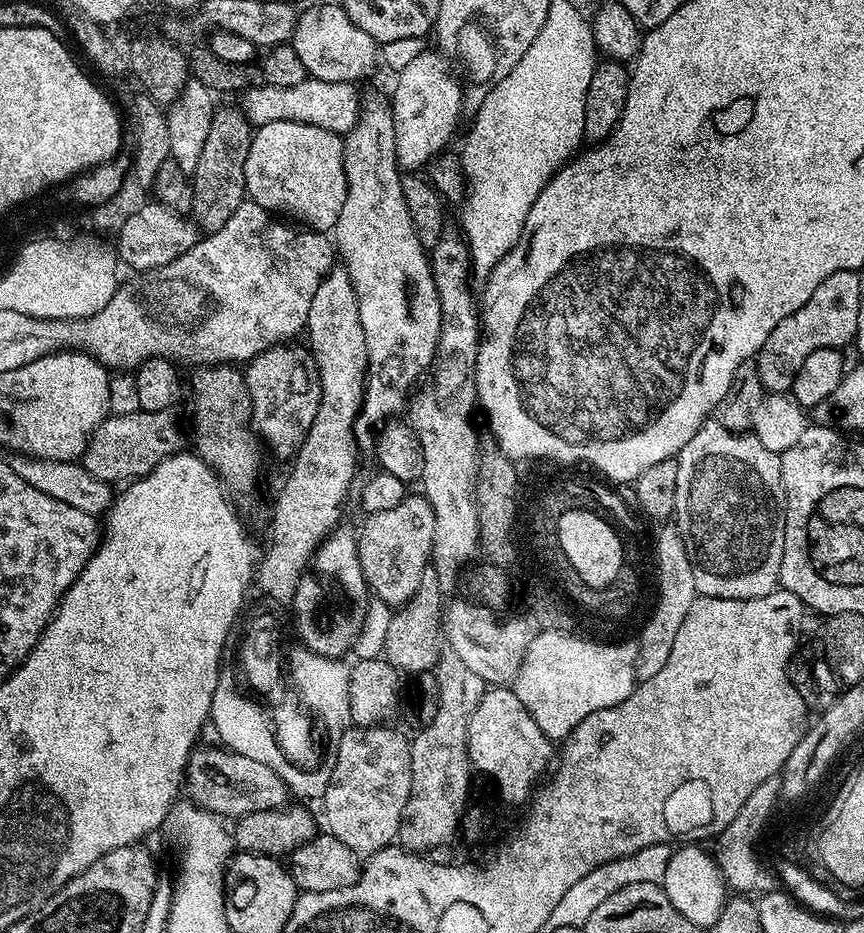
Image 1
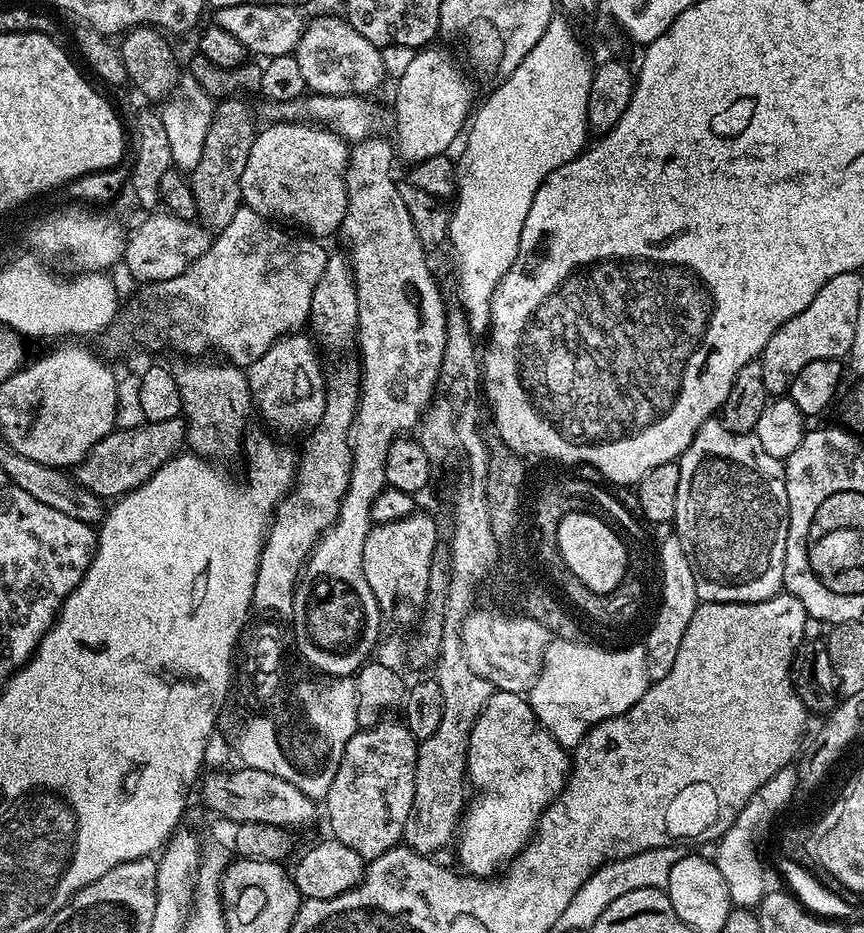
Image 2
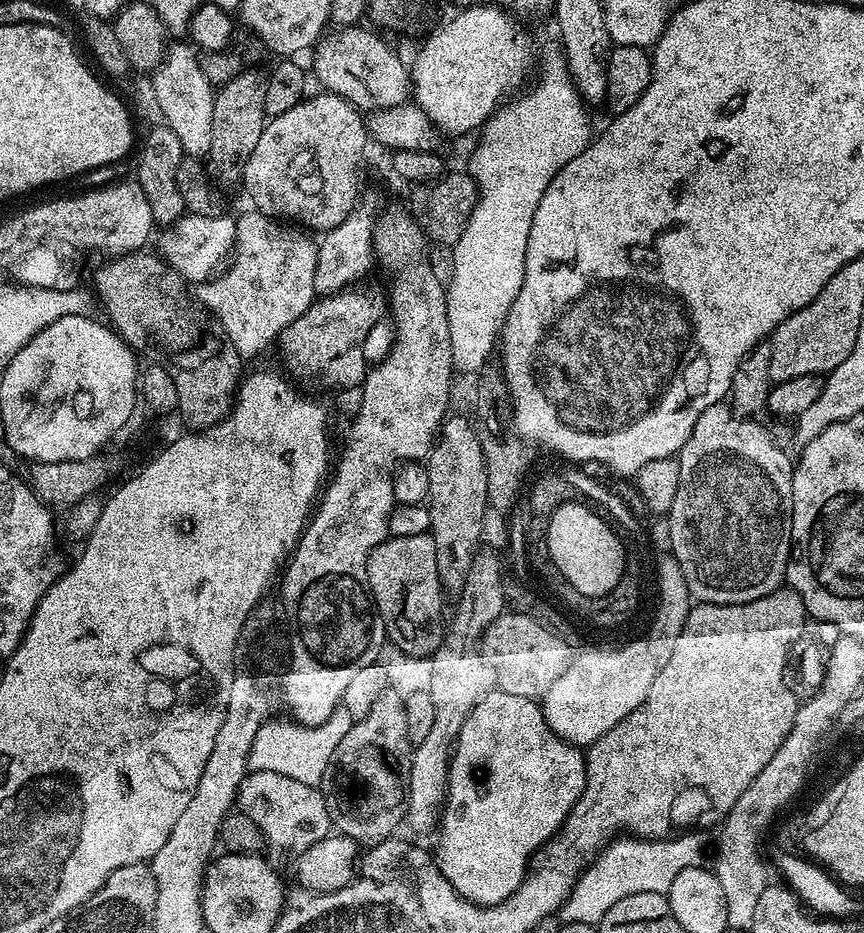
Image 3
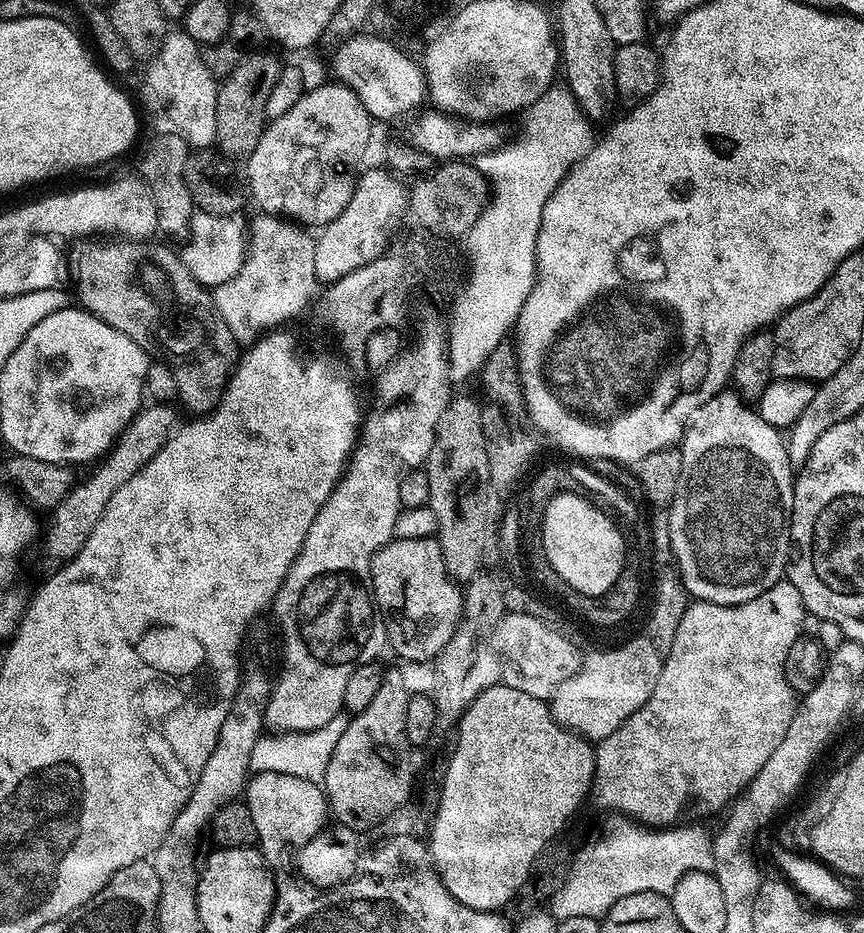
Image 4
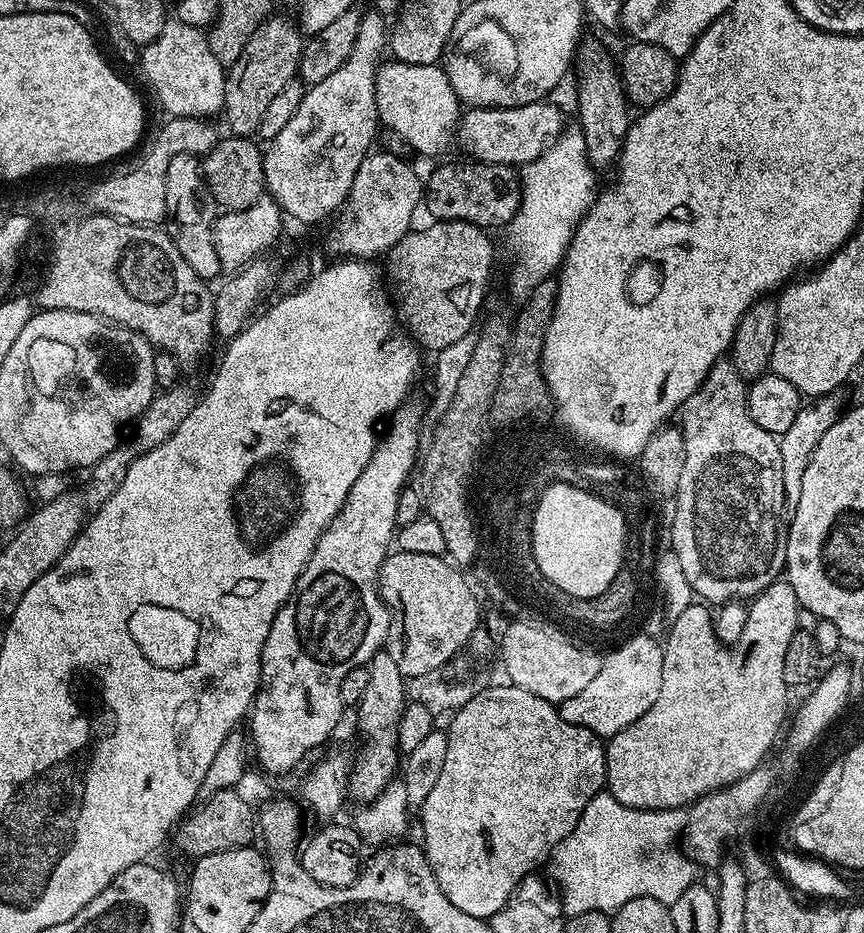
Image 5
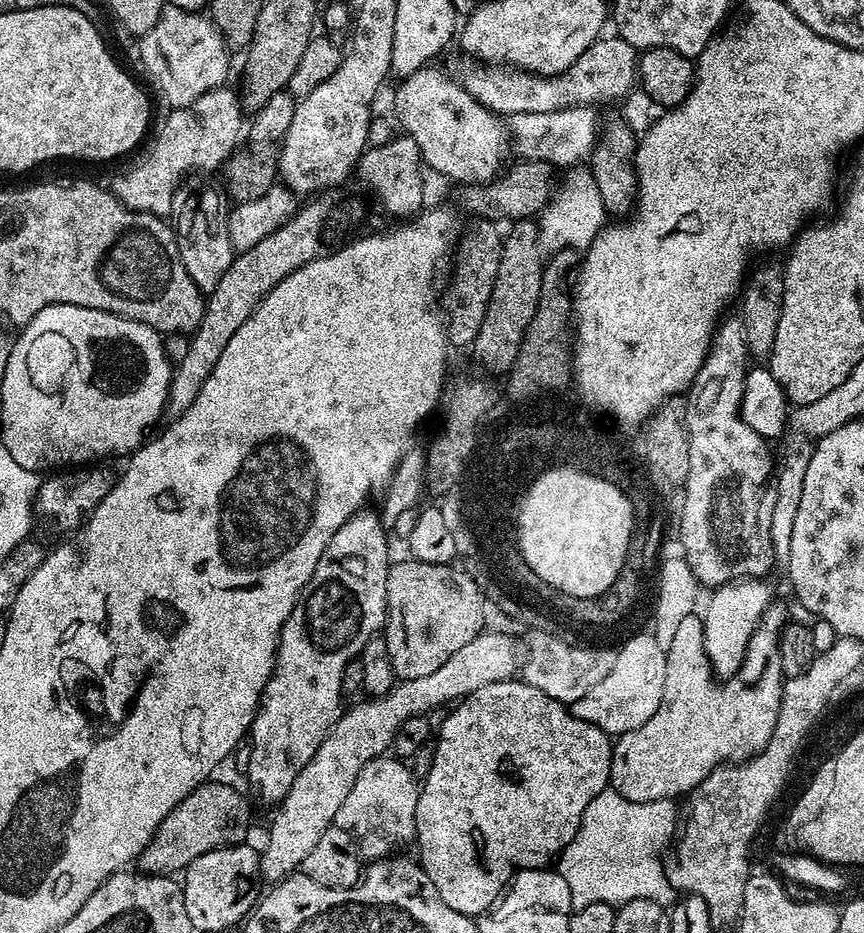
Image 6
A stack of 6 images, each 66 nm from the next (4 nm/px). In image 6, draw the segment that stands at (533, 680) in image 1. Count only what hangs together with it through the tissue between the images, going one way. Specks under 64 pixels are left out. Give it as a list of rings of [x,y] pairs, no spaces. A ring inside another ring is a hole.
[[[633,641],[624,649],[616,671],[612,672],[608,680],[592,692],[582,694],[582,698],[570,705],[572,713],[582,718],[582,722],[598,726],[613,738],[642,726],[642,722],[647,722],[662,702],[662,690],[666,690],[667,657],[664,644],[656,647],[651,641]]]

